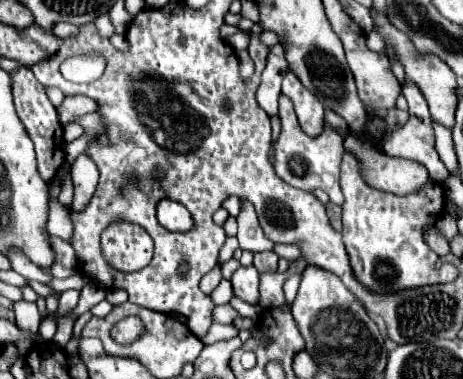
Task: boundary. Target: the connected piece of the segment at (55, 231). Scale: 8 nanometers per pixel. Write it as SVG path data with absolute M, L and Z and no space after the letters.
M48 183L48 221L46 223L47 231L51 235L56 235L67 242L71 242L73 234L73 224L70 218L70 213L60 204L58 199L54 199L50 191L52 183Z

